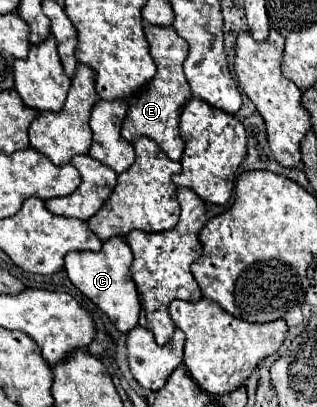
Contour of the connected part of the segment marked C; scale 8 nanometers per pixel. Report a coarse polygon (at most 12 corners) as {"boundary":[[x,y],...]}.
{"boundary":[[122,237],[66,255],[70,281],[128,333],[140,299]]}

